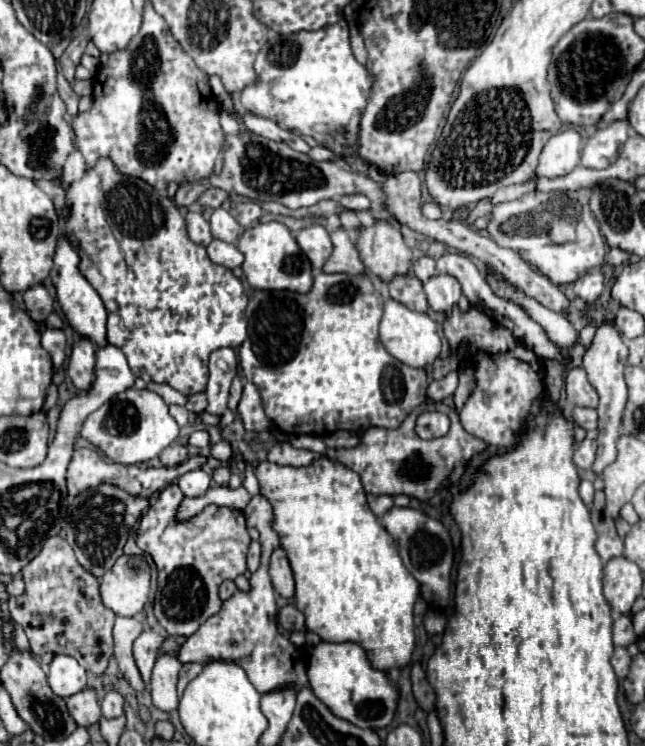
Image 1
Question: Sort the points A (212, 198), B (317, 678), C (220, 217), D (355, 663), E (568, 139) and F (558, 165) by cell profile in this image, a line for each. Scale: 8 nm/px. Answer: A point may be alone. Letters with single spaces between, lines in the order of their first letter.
A
B D
C
E F

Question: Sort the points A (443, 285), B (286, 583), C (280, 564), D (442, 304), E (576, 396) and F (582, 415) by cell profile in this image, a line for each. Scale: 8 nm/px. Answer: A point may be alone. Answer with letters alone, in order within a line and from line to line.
A D
B C
E
F

